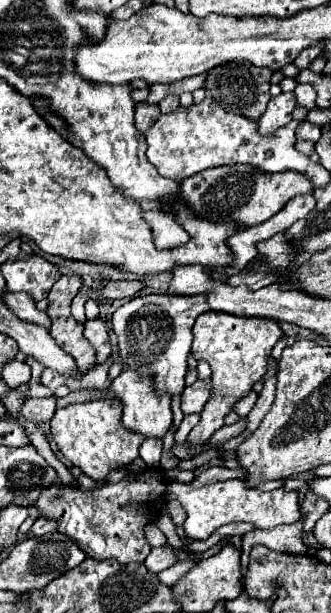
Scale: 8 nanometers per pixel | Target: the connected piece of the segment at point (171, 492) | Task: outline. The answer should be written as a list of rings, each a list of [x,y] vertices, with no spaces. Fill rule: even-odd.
[[[241,479],[217,481],[217,483],[211,483],[205,487],[193,487],[191,483],[171,481],[167,485],[165,501],[171,501],[171,499],[177,499],[183,505],[183,509],[187,513],[183,529],[185,529],[187,537],[191,537],[191,539],[207,539],[221,525],[235,523],[235,521],[247,521],[259,529],[271,529],[271,527],[277,527],[283,523],[295,523],[301,517],[297,491],[285,491],[285,489],[259,491],[255,487],[247,487],[245,481],[241,481]]]

